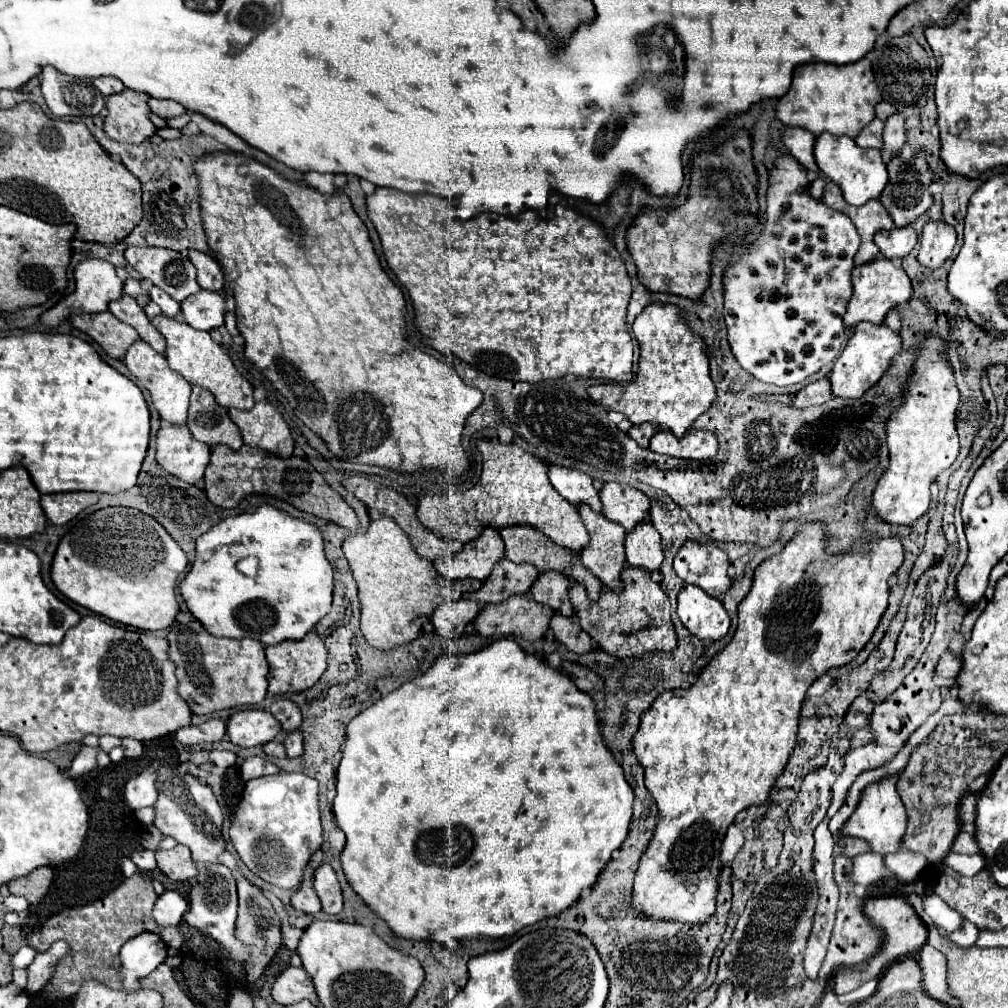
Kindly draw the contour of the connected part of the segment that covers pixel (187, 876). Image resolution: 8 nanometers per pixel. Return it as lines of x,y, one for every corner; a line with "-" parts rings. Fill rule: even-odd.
176,846
172,850
156,850
158,868
172,880
184,882
196,878
198,870
190,858
190,850
186,846

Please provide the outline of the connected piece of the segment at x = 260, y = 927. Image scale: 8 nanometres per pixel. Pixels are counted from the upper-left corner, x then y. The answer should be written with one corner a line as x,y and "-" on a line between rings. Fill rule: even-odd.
242,876
238,878
238,918
236,918
236,930
234,930
234,934
250,950
250,956
246,960
246,976
248,976
250,982
256,982
264,974
264,968
270,964
274,952
282,944
280,918
276,916
270,900
260,892
260,888
256,888
254,884
250,884

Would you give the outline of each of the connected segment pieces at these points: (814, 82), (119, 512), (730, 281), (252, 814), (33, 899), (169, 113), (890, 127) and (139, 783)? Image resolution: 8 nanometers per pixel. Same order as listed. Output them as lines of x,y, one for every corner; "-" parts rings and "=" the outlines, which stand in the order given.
862,58
852,64
836,66
826,62
802,64
794,70
794,80
786,96
780,98
776,116
786,126
798,126
814,136
822,132
856,138
860,130
874,120
874,106
882,100
882,92
874,80
870,60
=
102,508
75,523
52,560
52,582
72,602
140,630
164,630
176,614
174,586
188,560
172,536
134,508
=
780,156
776,160
776,168
770,172
766,228
760,234
760,238
748,248
748,252
744,252
740,258
734,258
732,266
724,274
724,290
726,290
726,294
724,294
724,318
726,318
726,326
728,326
728,342
730,342
732,354
736,356
738,364
746,372
750,372
752,376
756,376
758,380
762,380
766,384
792,386
792,384
798,384
798,382
806,380
808,376
816,374
822,366
834,362
840,356
840,350
842,350
844,340
846,340
842,316
846,314
846,304
848,304
850,292
852,292
852,268
854,268
854,256
858,252
858,246
860,246
860,236
858,236
854,224
850,222
850,218
846,218
842,212
834,212
834,210
826,208
826,204
822,204
820,200
816,202
810,196
810,182
806,180
806,170
802,166
798,166
798,162
792,156
=
278,772
246,782
230,824
230,840
242,862
262,880
290,890
300,886
306,864
322,844
318,782
298,772
=
42,866
42,868
36,868
34,872
30,872
22,878
10,880
6,886
12,894
26,896
30,904
36,904
46,896
50,884
52,884
52,868
=
148,98
148,106
154,114
162,116
162,118
172,118
172,116
182,116
186,114
186,108
178,102
170,102
170,100
156,100
156,98
=
896,112
884,124
884,146
882,146
882,152
886,152
888,156
900,156
904,142
906,142
904,116
900,112
=
142,772
132,780
128,780
124,786
124,802
130,810
154,806
156,798
158,798
158,790
154,784
154,772

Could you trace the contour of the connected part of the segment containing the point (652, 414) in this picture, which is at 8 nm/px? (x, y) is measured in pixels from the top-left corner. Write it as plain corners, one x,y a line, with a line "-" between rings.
646,306
632,324
632,332
640,344
640,370
636,378
628,384
614,386
610,396
614,394
616,398
608,398
608,386
604,384
590,386
588,396
594,404
624,414
632,424
652,422
664,430
670,430
676,438
682,438
694,420
718,398
710,380
706,346
686,328
678,308
674,306

